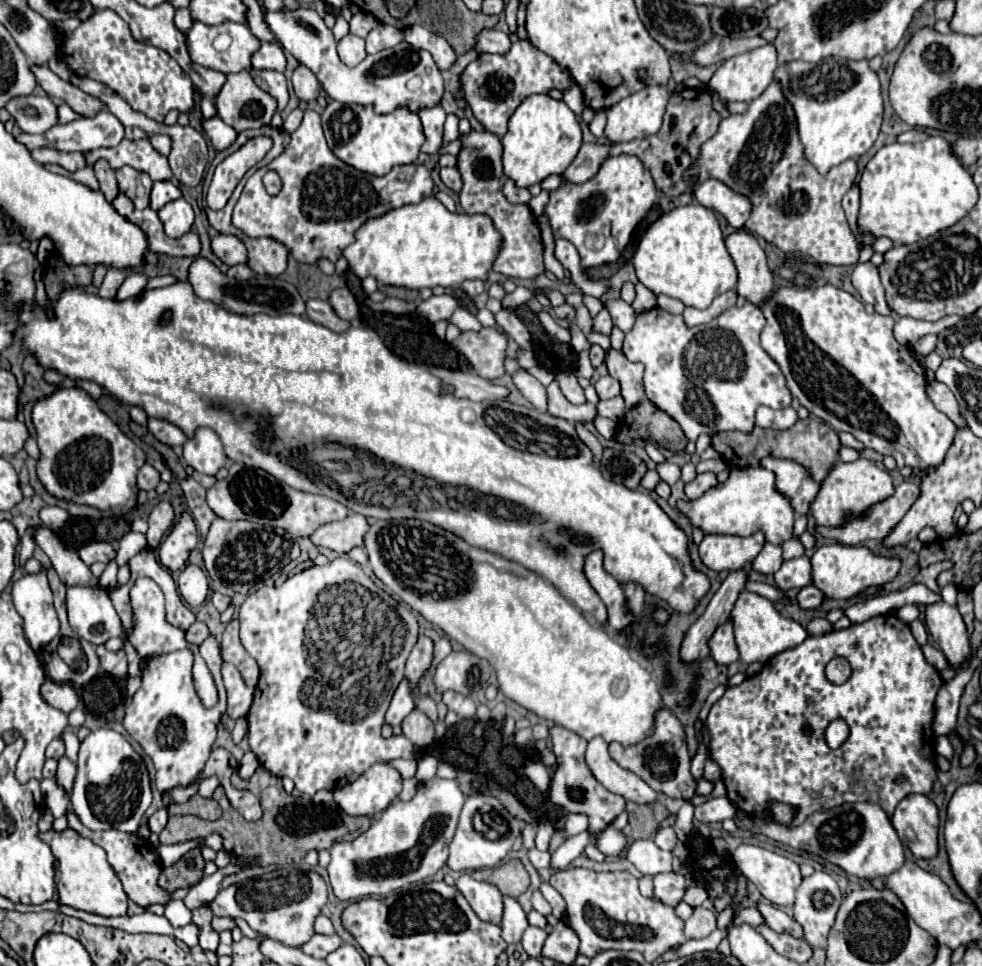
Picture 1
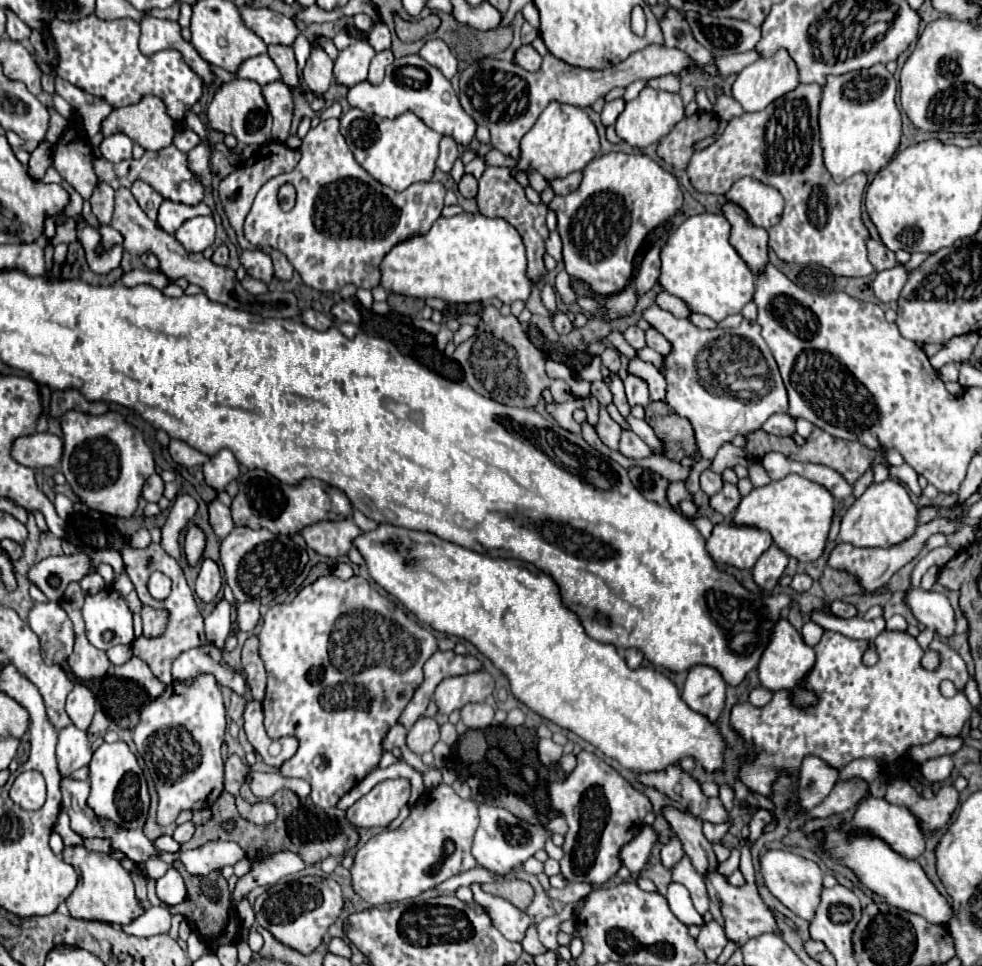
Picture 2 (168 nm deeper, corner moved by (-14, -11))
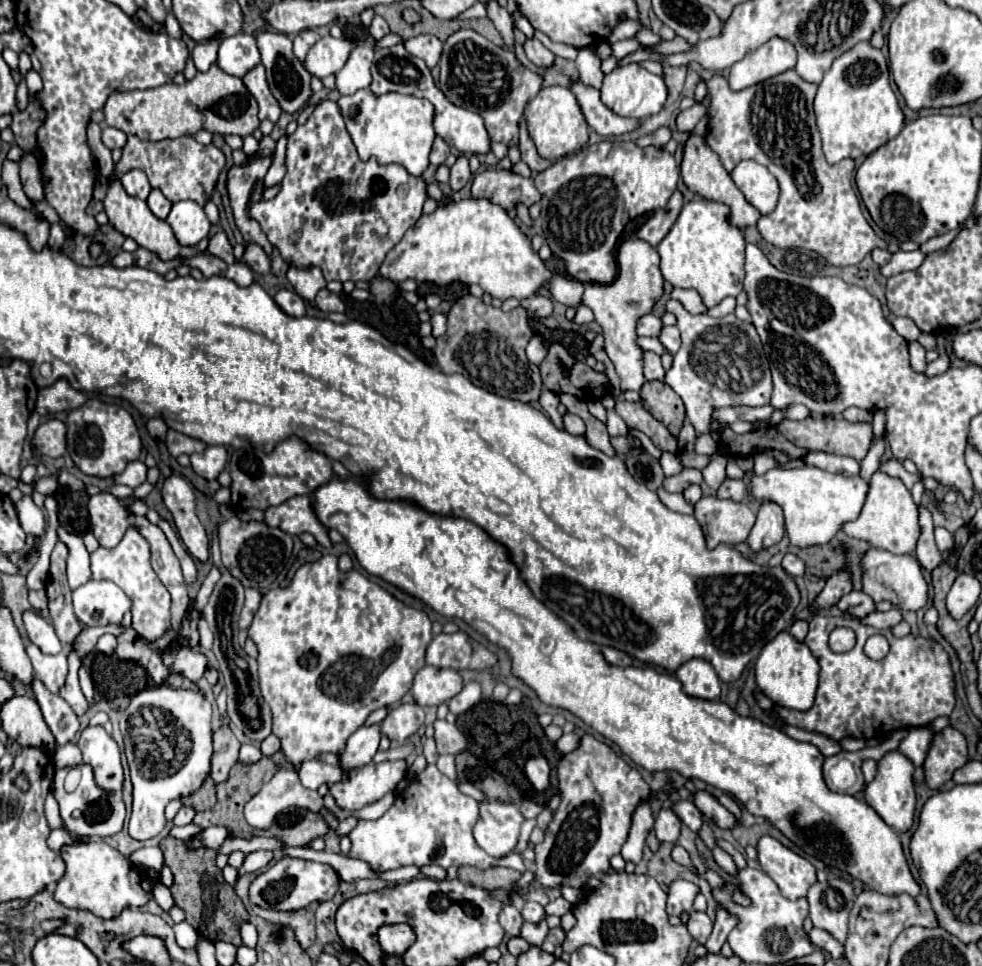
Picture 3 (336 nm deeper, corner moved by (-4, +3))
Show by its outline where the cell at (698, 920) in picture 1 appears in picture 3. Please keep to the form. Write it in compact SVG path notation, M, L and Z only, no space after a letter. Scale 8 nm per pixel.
M690 912L690 920L686 922L686 928L696 942L704 944L712 934L712 920L708 918L706 912Z

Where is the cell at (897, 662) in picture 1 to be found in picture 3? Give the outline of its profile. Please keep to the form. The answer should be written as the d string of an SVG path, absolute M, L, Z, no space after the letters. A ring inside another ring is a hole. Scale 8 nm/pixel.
M814 614L810 618L810 632L804 644L812 650L822 668L816 700L812 708L804 712L774 706L772 714L780 726L798 726L834 740L842 740L844 736L866 740L876 732L886 732L888 728L898 730L928 726L934 718L940 716L940 706L944 706L944 714L954 710L956 682L950 656L932 638L914 634L896 638L892 630L864 626L858 618ZM838 626L846 626L856 632L856 646L850 652L836 654L828 646L828 636ZM872 634L882 634L890 642L890 652L878 662L870 660L862 650L866 638Z

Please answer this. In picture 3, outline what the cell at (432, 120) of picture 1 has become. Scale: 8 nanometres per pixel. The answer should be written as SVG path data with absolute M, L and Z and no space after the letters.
M436 136L434 146L432 146L432 152L430 152L430 162L434 166L440 166L440 164L444 164L446 156L448 156L448 144L444 140L440 140L440 136Z

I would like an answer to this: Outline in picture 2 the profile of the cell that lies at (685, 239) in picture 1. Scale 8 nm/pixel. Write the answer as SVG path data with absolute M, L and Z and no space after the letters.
M704 212L690 216L662 246L662 288L684 300L692 312L706 314L716 322L742 312L754 296L754 274L728 242L728 236L728 220L720 214Z

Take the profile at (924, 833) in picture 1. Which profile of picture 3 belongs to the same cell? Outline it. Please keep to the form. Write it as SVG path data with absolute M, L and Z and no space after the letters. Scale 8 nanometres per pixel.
M952 726L944 728L932 742L932 748L924 762L926 784L932 790L940 790L944 782L948 782L956 768L964 766L966 758L966 740Z

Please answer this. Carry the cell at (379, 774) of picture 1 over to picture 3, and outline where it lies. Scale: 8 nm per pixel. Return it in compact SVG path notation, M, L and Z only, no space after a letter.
M404 760L366 764L346 782L332 784L330 794L342 810L362 810L366 804L374 804L384 794L392 792L396 784L404 778L406 768L408 766Z

